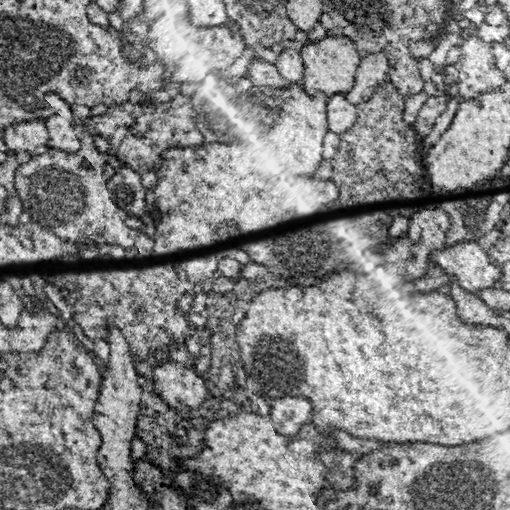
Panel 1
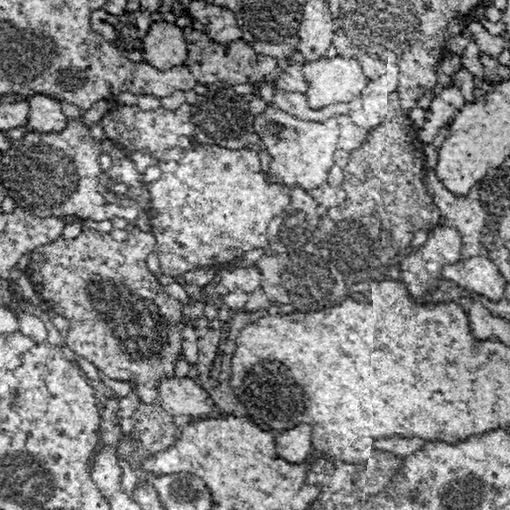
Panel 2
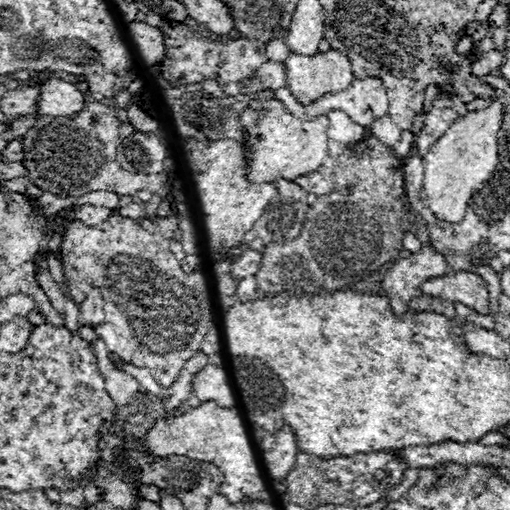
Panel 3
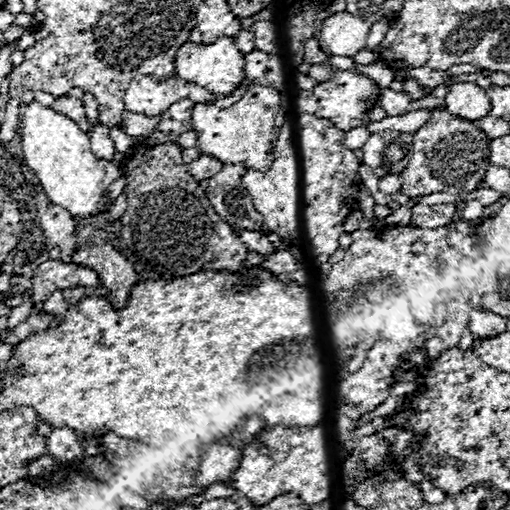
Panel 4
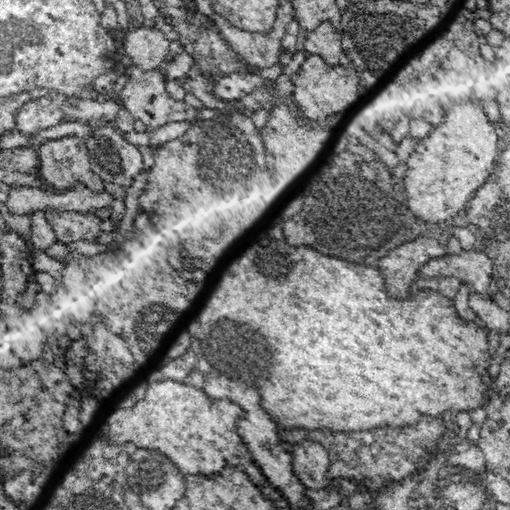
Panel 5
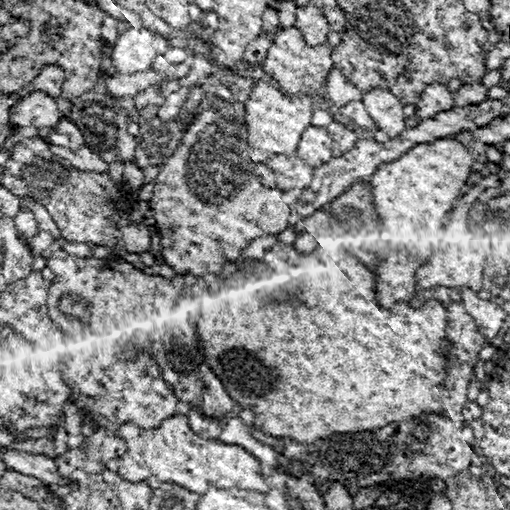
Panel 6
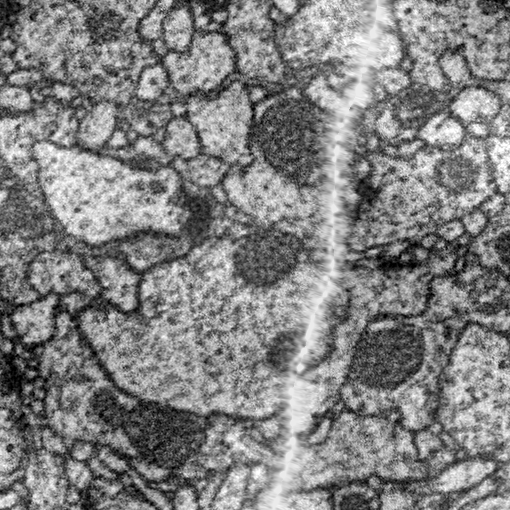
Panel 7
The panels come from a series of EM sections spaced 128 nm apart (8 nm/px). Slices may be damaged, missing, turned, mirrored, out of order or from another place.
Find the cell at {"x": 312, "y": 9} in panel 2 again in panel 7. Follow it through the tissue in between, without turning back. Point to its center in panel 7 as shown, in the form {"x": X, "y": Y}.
{"x": 178, "y": 26}

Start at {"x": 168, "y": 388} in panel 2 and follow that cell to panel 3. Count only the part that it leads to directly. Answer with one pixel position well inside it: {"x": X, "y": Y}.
{"x": 213, "y": 384}

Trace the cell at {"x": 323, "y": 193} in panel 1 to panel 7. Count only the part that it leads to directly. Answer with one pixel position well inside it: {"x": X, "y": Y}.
{"x": 181, "y": 141}

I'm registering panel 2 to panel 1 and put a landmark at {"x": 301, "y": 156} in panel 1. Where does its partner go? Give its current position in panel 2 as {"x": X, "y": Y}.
{"x": 309, "y": 169}

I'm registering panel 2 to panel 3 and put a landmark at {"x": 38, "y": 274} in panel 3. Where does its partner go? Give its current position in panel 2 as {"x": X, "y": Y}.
{"x": 19, "y": 292}

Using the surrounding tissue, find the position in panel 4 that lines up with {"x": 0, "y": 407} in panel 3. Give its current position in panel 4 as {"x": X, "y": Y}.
{"x": 498, "y": 417}

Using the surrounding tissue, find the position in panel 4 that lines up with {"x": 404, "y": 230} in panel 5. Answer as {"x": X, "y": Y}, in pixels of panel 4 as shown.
{"x": 119, "y": 240}

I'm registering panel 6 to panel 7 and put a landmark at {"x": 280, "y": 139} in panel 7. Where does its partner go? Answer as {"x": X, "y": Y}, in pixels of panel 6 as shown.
{"x": 233, "y": 161}

